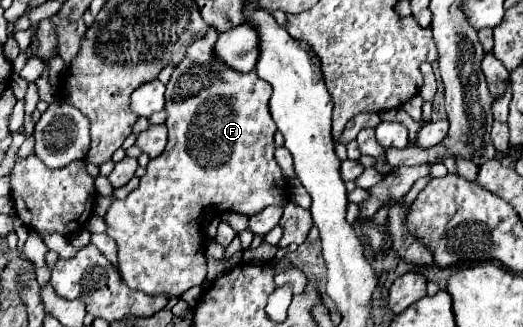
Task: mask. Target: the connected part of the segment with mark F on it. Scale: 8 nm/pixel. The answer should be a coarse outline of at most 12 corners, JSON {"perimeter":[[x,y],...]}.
{"perimeter":[[194,41],[104,215],[130,289],[206,279],[206,215],[290,201],[270,85]]}

